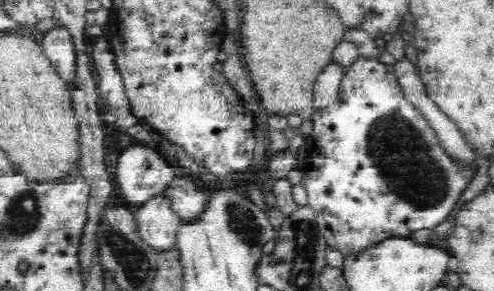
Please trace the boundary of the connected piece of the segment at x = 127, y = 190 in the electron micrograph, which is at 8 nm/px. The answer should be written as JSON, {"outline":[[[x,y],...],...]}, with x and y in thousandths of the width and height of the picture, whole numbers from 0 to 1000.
{"outline":[[[261,498],[245,512],[239,533],[235,598],[237,636],[245,663],[245,684],[265,711],[279,715],[314,677],[328,670],[338,639],[338,625],[352,608],[354,577],[340,567],[308,509],[308,502],[287,505],[279,498]]]}

